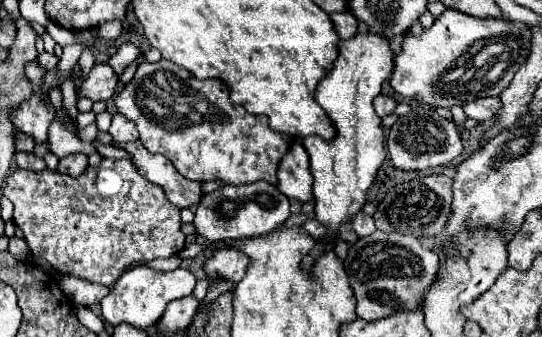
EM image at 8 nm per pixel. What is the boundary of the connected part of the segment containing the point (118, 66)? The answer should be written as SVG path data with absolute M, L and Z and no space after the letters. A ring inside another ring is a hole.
M123 43L123 45L119 47L119 51L109 59L109 63L111 63L113 69L121 75L123 69L125 69L129 63L133 63L139 55L141 55L141 51L139 51L133 43Z

